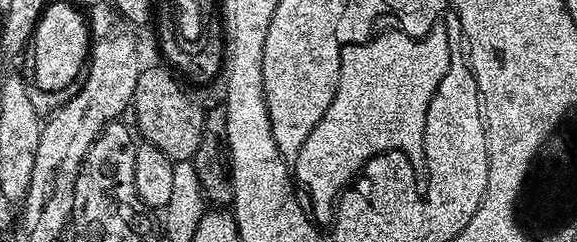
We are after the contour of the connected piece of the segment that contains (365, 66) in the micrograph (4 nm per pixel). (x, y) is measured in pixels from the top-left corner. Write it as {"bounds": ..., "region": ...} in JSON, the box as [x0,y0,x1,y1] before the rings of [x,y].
{"bounds":[293,23,450,226],"region":[[[443,23],[423,37],[394,32],[340,48],[337,95],[293,162],[294,180],[303,184],[311,200],[310,216],[320,226],[332,224],[340,194],[355,181],[366,162],[382,152],[405,151],[417,171],[425,170],[420,142],[430,100],[450,65],[449,40]]]}

